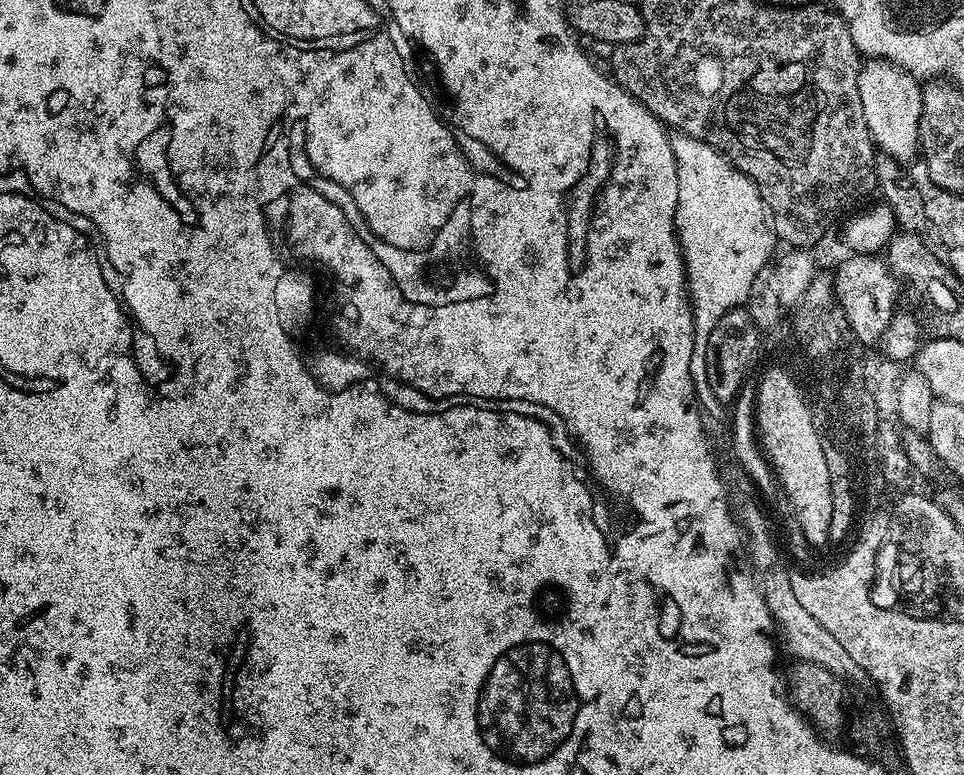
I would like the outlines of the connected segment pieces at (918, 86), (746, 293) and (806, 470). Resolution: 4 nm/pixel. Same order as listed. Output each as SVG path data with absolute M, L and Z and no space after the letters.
M868 58L860 65L858 74L858 94L862 98L862 114L866 114L866 126L872 136L872 142L885 157L909 162L917 159L920 152L920 119L922 118L922 84L917 77L911 76L897 64L890 64L887 60Z
M683 134L673 135L671 142L678 170L676 238L680 241L680 253L684 256L684 270L688 273L688 295L692 301L692 317L696 331L694 350L690 358L690 374L692 384L696 388L699 407L709 417L710 415L720 416L726 412L726 408L718 402L718 398L714 398L714 390L710 386L710 374L706 366L708 339L714 326L718 326L718 322L726 313L734 312L737 308L747 305L757 287L756 279L759 278L764 263L768 259L769 261L773 259L774 228L770 223L769 209L764 207L764 199L758 186L744 172L737 170L727 156L714 150L714 146Z
M771 372L771 375L761 375L759 377L756 386L756 402L755 402L755 430L758 433L758 441L760 447L763 449L764 455L768 459L768 463L771 464L772 471L775 473L776 483L779 484L782 489L783 499L788 499L788 504L792 507L792 512L796 515L796 528L798 532L806 536L806 543L808 545L819 543L824 540L824 536L827 535L829 512L831 512L831 500L829 500L829 489L828 489L828 471L825 467L824 457L820 453L820 446L817 444L815 432L812 431L811 421L808 418L810 413L809 401L806 396L797 396L796 388L793 388L793 384L788 380L787 376L781 375L781 372Z

